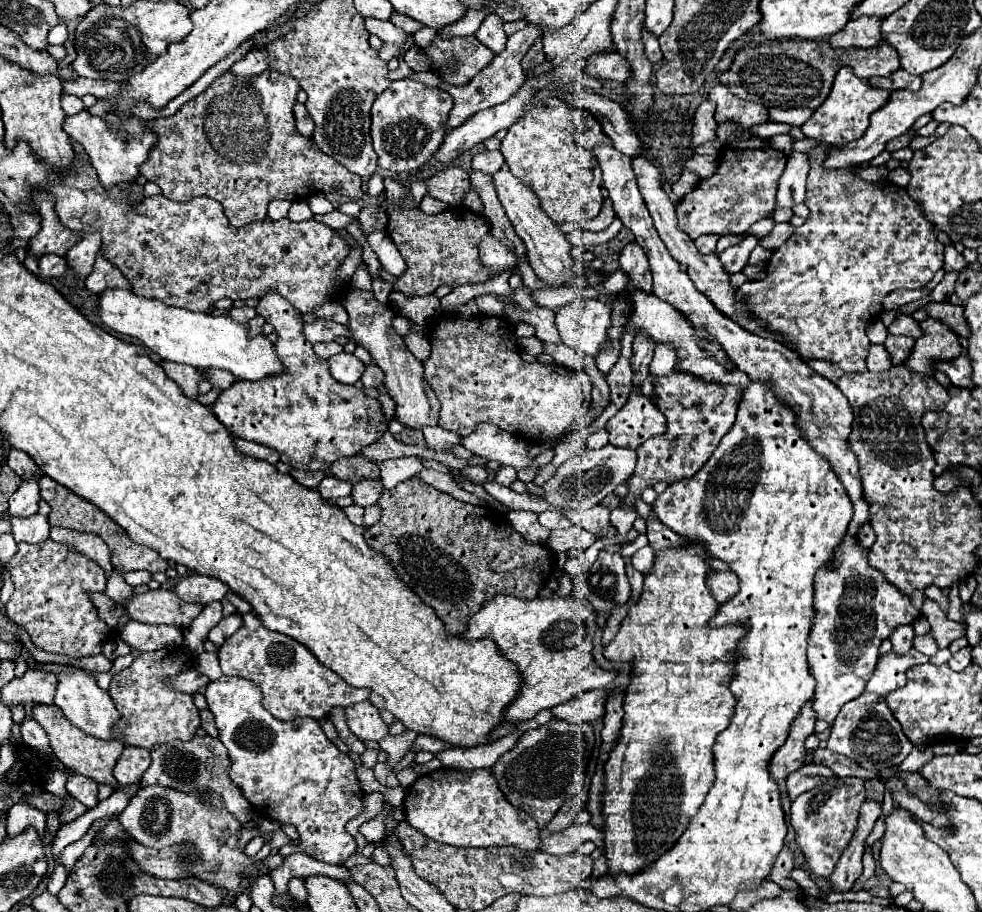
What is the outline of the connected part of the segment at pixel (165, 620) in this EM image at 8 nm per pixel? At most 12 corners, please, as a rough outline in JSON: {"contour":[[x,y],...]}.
{"contour":[[157,588],[121,604],[131,620],[187,628],[203,610]]}

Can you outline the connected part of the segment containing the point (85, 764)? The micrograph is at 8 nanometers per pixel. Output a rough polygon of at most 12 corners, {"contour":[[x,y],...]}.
{"contour":[[53,704],[33,720],[55,756],[73,772],[115,788],[123,744],[75,728]]}

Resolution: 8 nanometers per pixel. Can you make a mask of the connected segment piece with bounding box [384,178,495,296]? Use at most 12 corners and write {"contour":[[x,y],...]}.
{"contour":[[384,179],[387,234],[407,270],[393,290],[429,296],[481,284],[489,222],[463,206],[403,208]]}

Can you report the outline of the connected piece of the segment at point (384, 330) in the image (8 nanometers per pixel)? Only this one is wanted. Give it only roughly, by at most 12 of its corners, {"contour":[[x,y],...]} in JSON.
{"contour":[[373,292],[341,300],[349,336],[385,372],[395,420],[439,424],[423,364],[393,330],[393,310]]}

